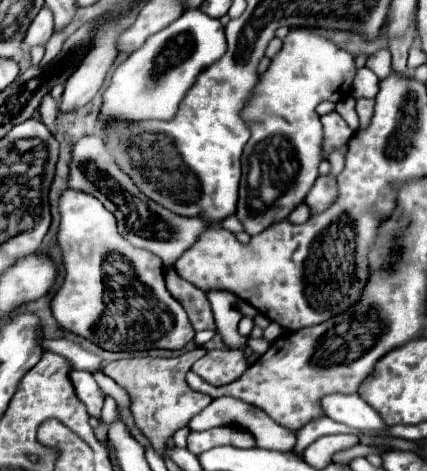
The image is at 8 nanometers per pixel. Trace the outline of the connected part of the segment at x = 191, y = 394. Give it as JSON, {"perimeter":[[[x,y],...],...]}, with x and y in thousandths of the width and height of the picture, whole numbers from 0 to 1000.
{"perimeter":[[[459,737],[454,745],[436,745],[422,758],[314,758],[258,766],[253,775],[244,775],[244,792],[300,830],[309,847],[314,898],[333,915],[333,924],[356,941],[356,953],[370,966],[384,962],[393,932],[417,911],[436,907],[454,881],[464,881],[487,856],[496,856],[492,839],[454,830],[436,813],[436,792],[478,754],[482,741]]]}

